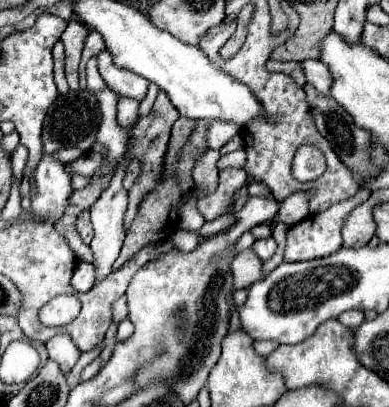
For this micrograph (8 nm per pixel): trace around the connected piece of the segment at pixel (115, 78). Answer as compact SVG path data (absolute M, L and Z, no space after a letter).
M101 51L97 55L97 67L99 67L99 73L103 77L103 81L107 83L107 87L121 99L121 97L129 97L129 99L135 99L135 101L143 101L145 95L147 95L147 87L149 87L149 81L143 79L141 75L135 75L131 71L123 71L123 69L117 69L111 61L111 55L109 51Z

